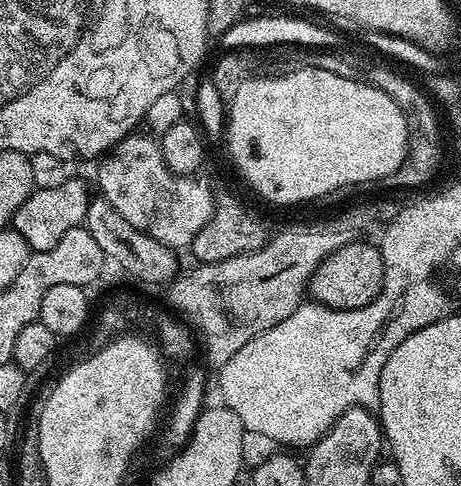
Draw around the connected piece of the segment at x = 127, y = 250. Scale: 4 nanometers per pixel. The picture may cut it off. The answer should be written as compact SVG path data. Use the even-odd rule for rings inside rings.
M96 195L87 207L87 219L85 226L89 234L93 234L93 239L97 241L97 246L101 246L104 257L115 264L120 264L129 275L135 280L140 280L143 284L166 285L175 279L180 271L179 260L176 249L163 245L161 242L149 234L135 229L121 218L121 214L110 205L103 195Z

